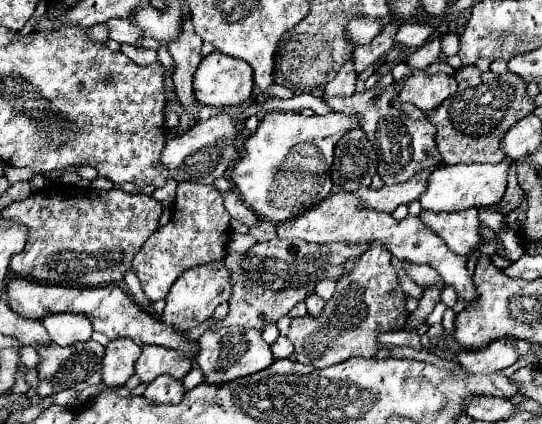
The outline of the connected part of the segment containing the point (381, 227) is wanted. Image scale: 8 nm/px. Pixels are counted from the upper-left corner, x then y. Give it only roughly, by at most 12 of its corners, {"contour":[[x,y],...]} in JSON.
{"contour":[[331,194],[279,224],[279,238],[315,244],[379,240],[395,258],[429,264],[469,306],[477,288],[419,218],[395,220]]}

